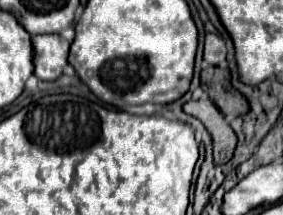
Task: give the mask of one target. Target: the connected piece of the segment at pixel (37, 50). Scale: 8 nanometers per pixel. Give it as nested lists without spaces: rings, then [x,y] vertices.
[[[34,35],[34,75],[42,81],[56,81],[68,65],[70,43],[60,35]]]

